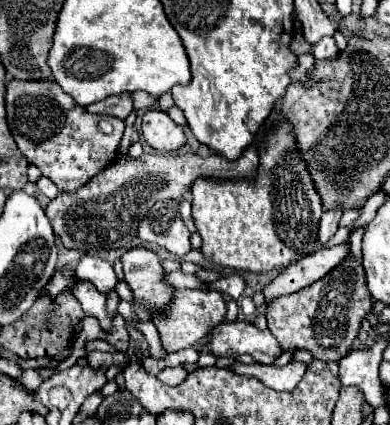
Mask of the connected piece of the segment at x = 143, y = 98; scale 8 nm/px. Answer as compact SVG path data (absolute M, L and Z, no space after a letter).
M135 91L135 93L133 93L133 107L135 107L135 109L147 111L147 109L151 109L155 103L157 103L157 97L153 97L153 95L145 93L145 91Z

